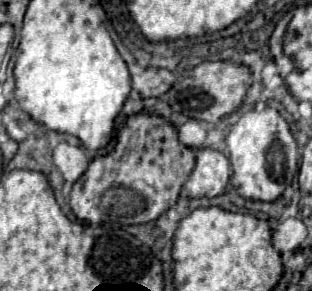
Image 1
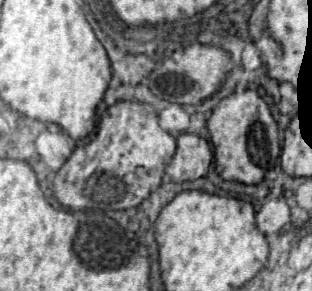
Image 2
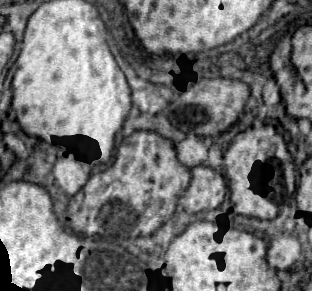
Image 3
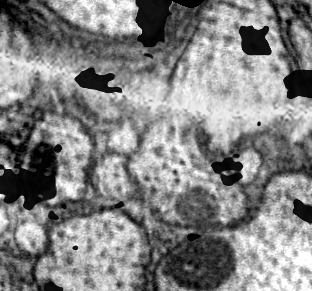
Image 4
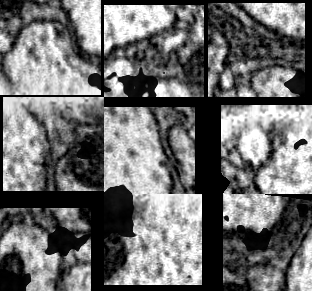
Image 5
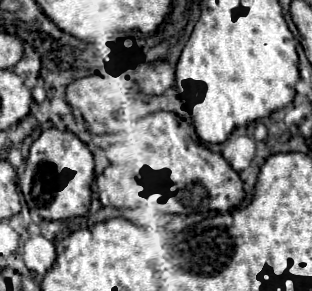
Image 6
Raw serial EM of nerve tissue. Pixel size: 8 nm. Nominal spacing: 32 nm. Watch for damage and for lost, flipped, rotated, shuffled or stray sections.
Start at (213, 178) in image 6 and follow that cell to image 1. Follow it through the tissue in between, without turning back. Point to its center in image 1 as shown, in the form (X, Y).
(132, 185)

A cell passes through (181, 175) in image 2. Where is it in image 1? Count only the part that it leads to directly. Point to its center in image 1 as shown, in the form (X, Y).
(210, 178)

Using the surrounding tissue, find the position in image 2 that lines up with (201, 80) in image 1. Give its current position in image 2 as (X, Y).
(180, 64)

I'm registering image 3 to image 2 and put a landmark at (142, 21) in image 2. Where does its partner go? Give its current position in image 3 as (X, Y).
(163, 50)

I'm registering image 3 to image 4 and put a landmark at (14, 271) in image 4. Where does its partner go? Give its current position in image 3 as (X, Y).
(300, 287)

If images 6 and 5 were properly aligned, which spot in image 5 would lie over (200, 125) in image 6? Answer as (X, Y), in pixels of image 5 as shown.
(81, 37)

